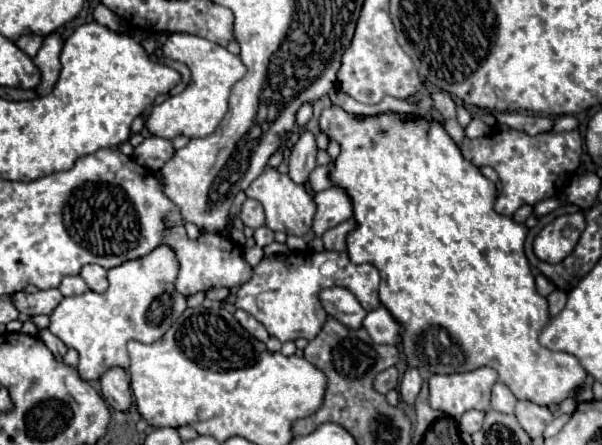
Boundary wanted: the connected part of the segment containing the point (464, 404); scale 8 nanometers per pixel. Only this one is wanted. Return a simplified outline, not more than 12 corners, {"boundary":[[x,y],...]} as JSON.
{"boundary":[[492,367],[432,375],[430,405],[460,419],[490,409]]}

